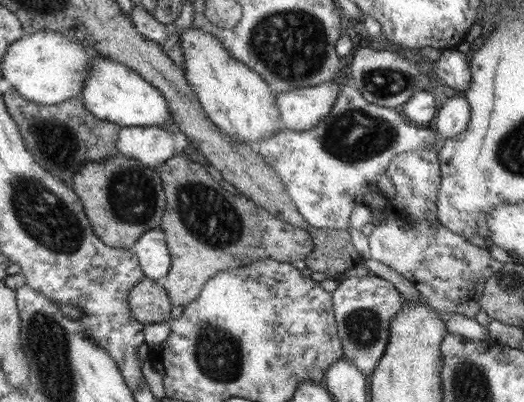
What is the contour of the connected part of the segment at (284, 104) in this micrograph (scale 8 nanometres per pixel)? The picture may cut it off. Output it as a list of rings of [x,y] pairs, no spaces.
[[[326,81],[313,87],[301,87],[277,93],[276,104],[286,129],[307,131],[313,129],[331,112],[340,88],[334,81]]]

